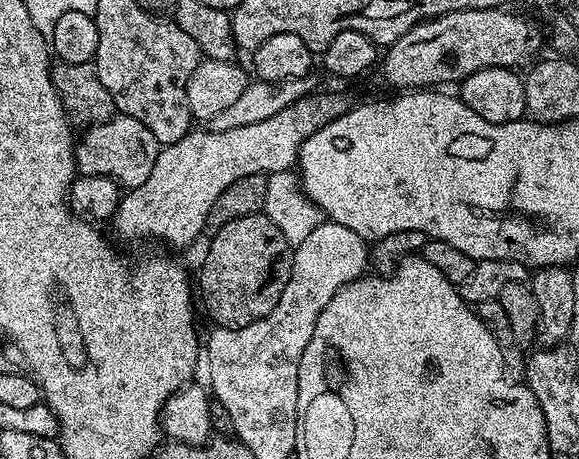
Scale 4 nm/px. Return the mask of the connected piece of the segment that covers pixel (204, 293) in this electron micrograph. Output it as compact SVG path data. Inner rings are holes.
M264 213L260 215L252 215L251 217L239 217L239 221L227 221L227 225L223 225L223 229L212 232L213 240L209 243L209 252L205 255L205 260L201 263L201 287L199 283L199 299L205 302L205 307L209 310L212 321L218 327L246 327L255 321L259 321L263 317L267 317L267 313L271 313L271 309L275 309L275 305L279 305L279 297L283 293L283 289L287 285L287 281L291 277L291 269L293 268L293 248L294 244L287 241L287 237L283 237L283 233L279 233L279 228L267 218Z

